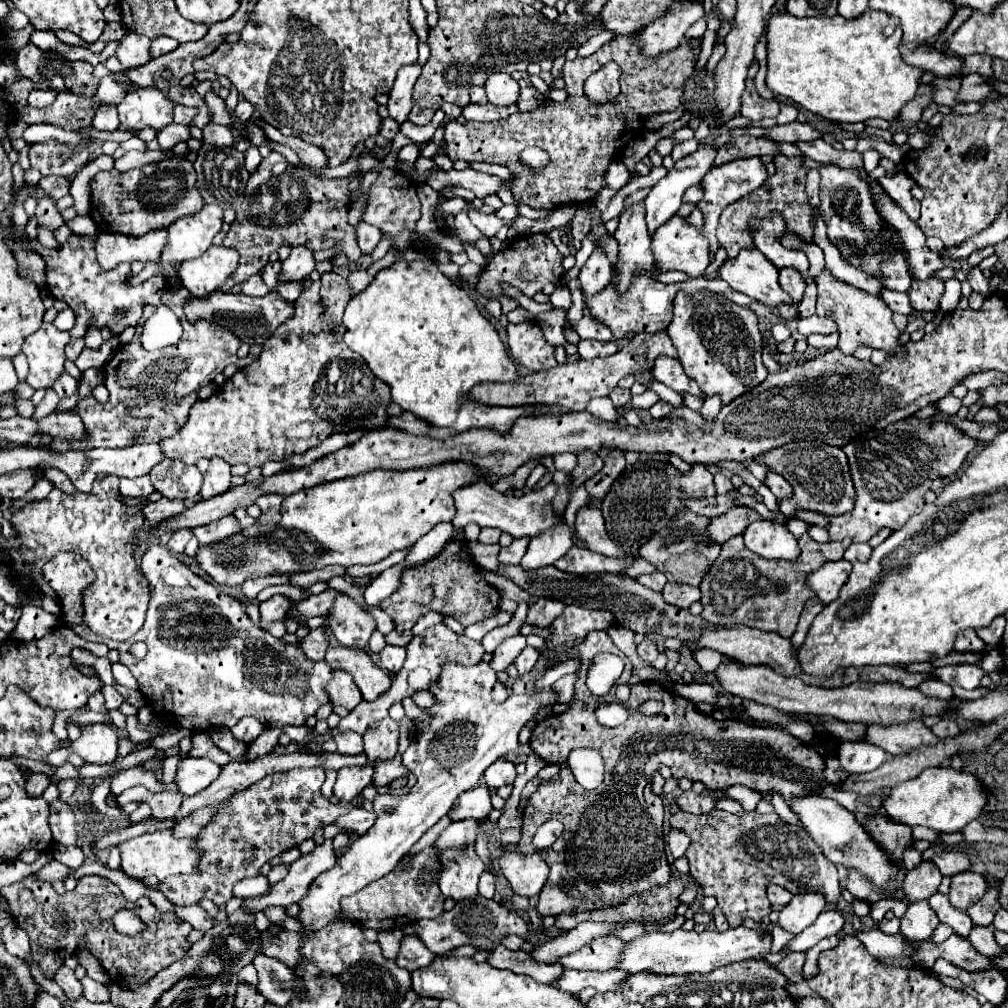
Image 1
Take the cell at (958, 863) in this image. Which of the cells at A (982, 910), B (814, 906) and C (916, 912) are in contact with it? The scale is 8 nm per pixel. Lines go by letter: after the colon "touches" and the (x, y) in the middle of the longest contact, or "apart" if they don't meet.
A: apart
B: apart
C: apart

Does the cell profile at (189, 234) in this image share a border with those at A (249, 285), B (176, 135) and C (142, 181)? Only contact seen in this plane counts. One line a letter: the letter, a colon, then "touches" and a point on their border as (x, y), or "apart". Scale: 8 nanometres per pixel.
A: apart
B: apart
C: touches (185, 216)

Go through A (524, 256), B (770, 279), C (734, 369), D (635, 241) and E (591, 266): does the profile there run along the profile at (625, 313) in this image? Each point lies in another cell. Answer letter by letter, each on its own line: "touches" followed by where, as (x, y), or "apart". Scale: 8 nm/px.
A: apart
B: touches (736, 290)
C: touches (696, 292)
D: touches (630, 281)
E: touches (601, 289)

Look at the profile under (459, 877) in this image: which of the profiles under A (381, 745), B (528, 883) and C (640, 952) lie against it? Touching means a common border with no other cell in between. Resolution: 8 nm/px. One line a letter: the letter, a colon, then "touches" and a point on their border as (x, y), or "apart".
A: apart
B: apart
C: apart

